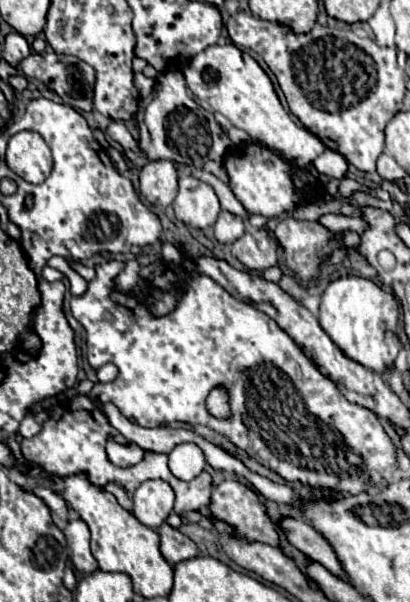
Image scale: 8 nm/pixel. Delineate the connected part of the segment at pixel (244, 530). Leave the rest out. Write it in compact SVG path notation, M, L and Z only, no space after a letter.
M221 481L217 487L213 487L211 493L211 501L207 507L205 517L209 521L223 521L229 523L229 527L233 527L233 535L245 535L247 543L269 543L271 547L279 547L281 545L281 529L279 525L269 517L267 507L261 503L259 495L249 489L247 485L239 483L239 481Z

